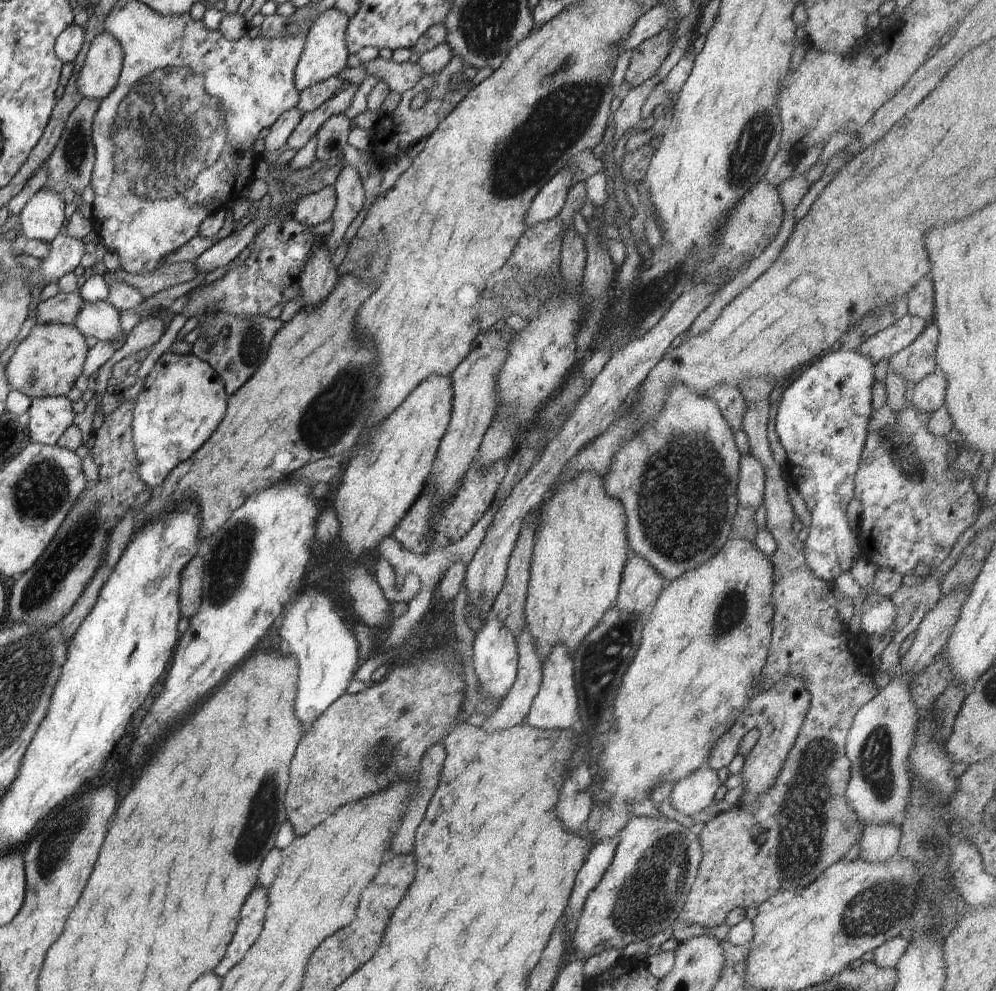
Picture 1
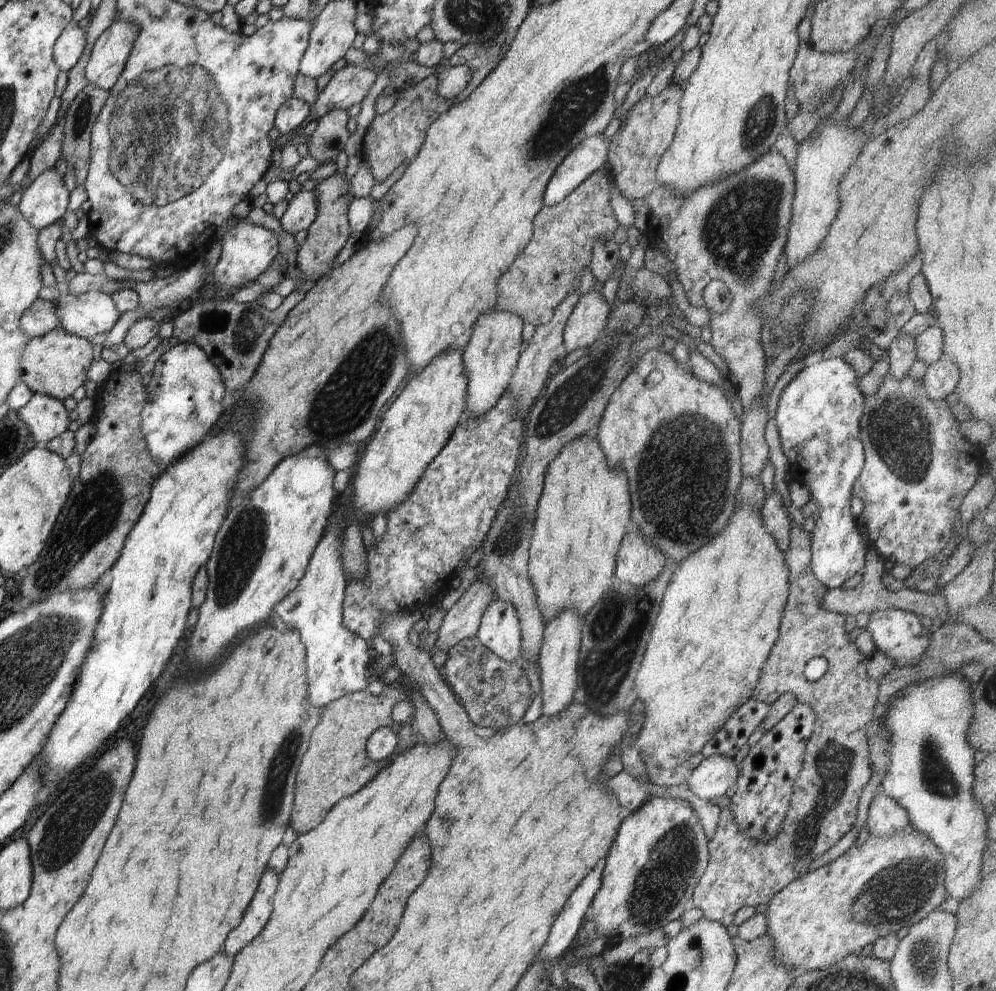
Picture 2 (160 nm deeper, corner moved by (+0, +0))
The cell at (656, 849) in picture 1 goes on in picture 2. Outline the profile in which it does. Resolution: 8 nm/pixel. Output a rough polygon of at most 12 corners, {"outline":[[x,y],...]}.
{"outline":[[686,800],[621,822],[589,917],[608,947],[681,918],[709,842]]}

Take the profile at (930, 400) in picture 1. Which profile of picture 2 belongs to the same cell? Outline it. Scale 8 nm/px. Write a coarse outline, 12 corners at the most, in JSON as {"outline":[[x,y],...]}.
{"outline":[[943,356],[926,369],[927,395],[940,400],[957,390],[961,370]]}

